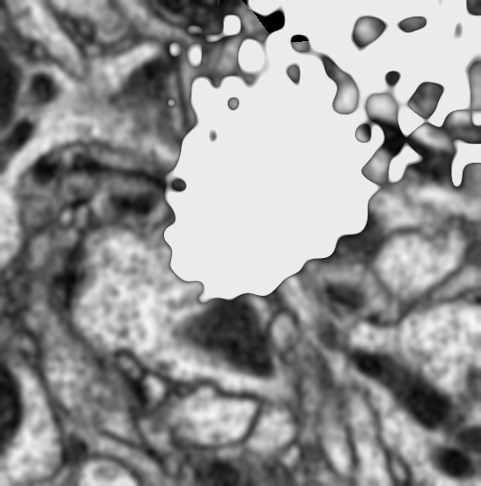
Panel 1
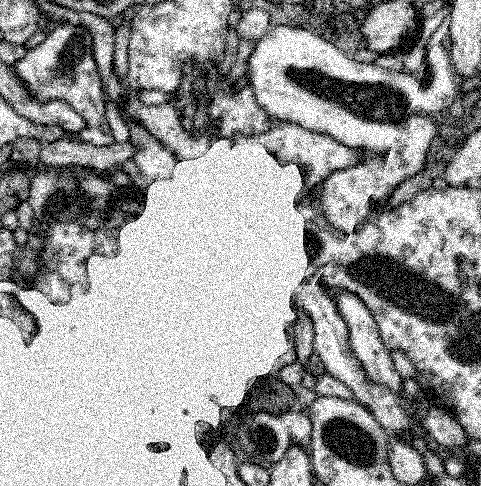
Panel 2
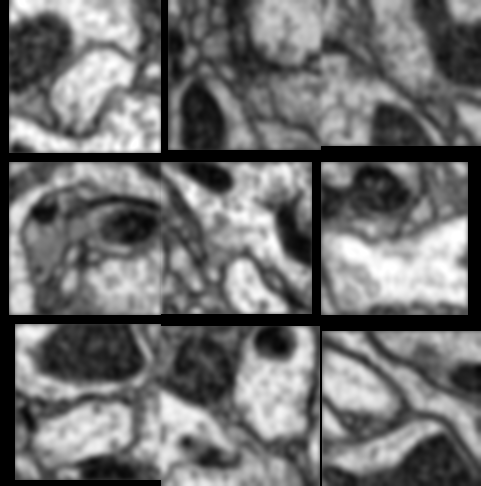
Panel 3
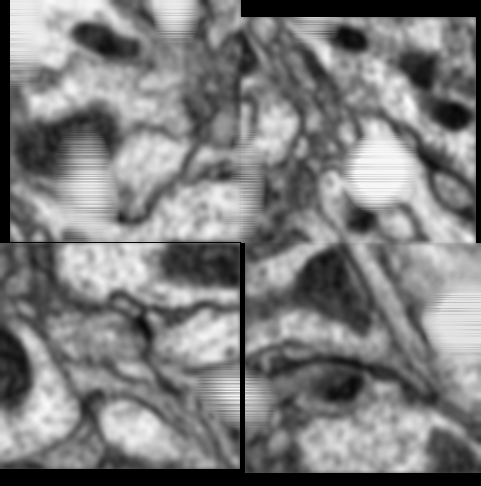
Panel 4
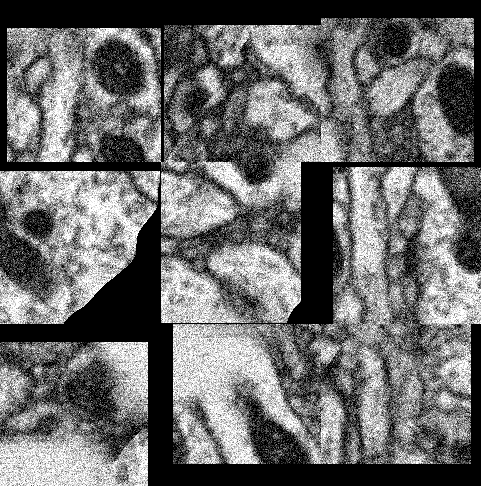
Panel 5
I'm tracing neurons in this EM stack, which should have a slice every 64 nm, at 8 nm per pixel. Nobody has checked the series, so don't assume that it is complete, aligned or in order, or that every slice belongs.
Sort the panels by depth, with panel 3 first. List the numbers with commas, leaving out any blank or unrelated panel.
3, 4, 1, 2, 5

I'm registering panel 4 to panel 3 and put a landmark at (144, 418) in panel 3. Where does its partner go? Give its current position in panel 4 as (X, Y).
(256, 116)

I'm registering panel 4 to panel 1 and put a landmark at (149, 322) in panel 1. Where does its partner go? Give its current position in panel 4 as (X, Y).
(135, 258)

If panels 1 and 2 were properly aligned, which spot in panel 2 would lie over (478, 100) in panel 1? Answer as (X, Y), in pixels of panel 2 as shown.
(392, 27)

